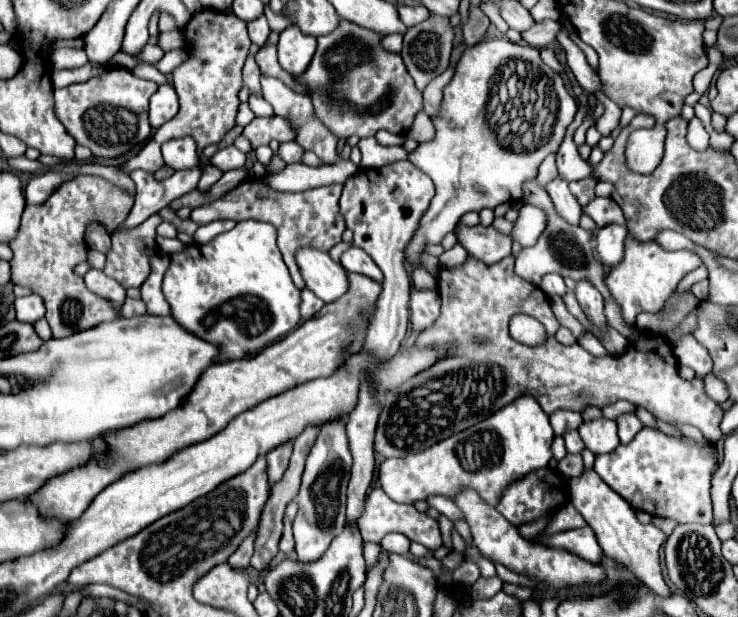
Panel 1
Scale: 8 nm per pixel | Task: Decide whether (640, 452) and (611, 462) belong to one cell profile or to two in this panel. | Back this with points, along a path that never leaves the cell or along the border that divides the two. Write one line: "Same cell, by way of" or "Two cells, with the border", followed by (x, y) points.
Same cell, by way of (625, 459)

